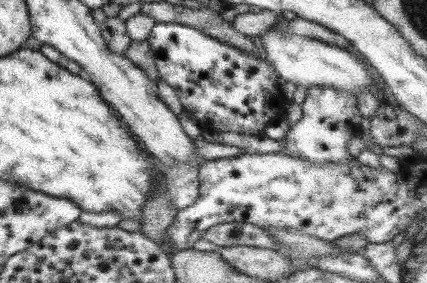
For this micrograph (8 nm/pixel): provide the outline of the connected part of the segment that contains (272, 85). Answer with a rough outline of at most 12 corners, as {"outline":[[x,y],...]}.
{"outline":[[180,23],[145,40],[204,131],[260,136],[288,101],[268,60]]}

